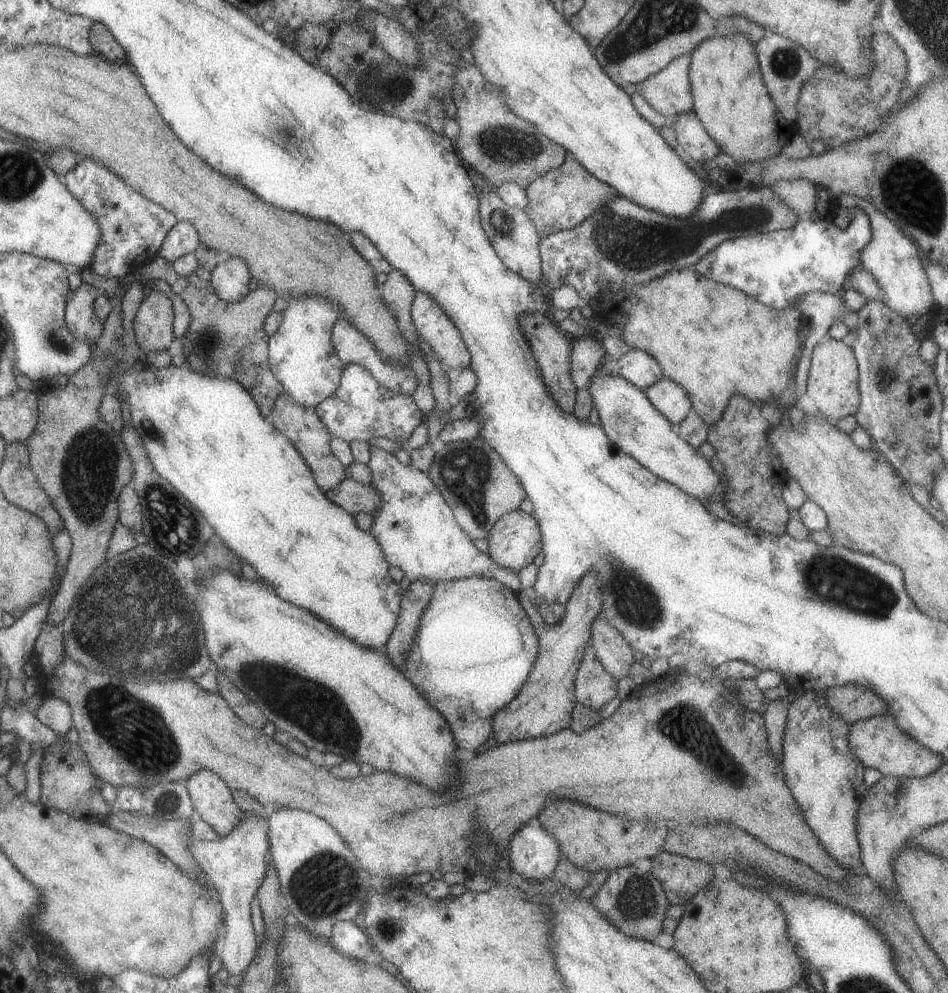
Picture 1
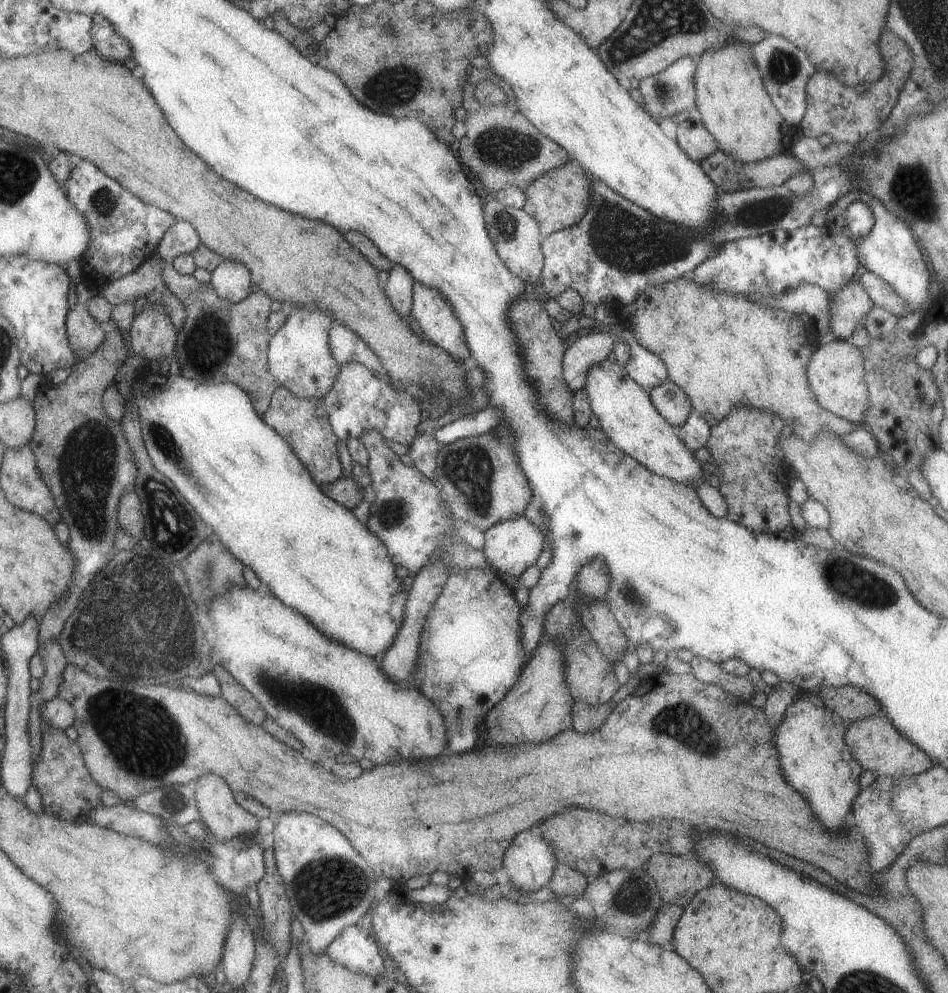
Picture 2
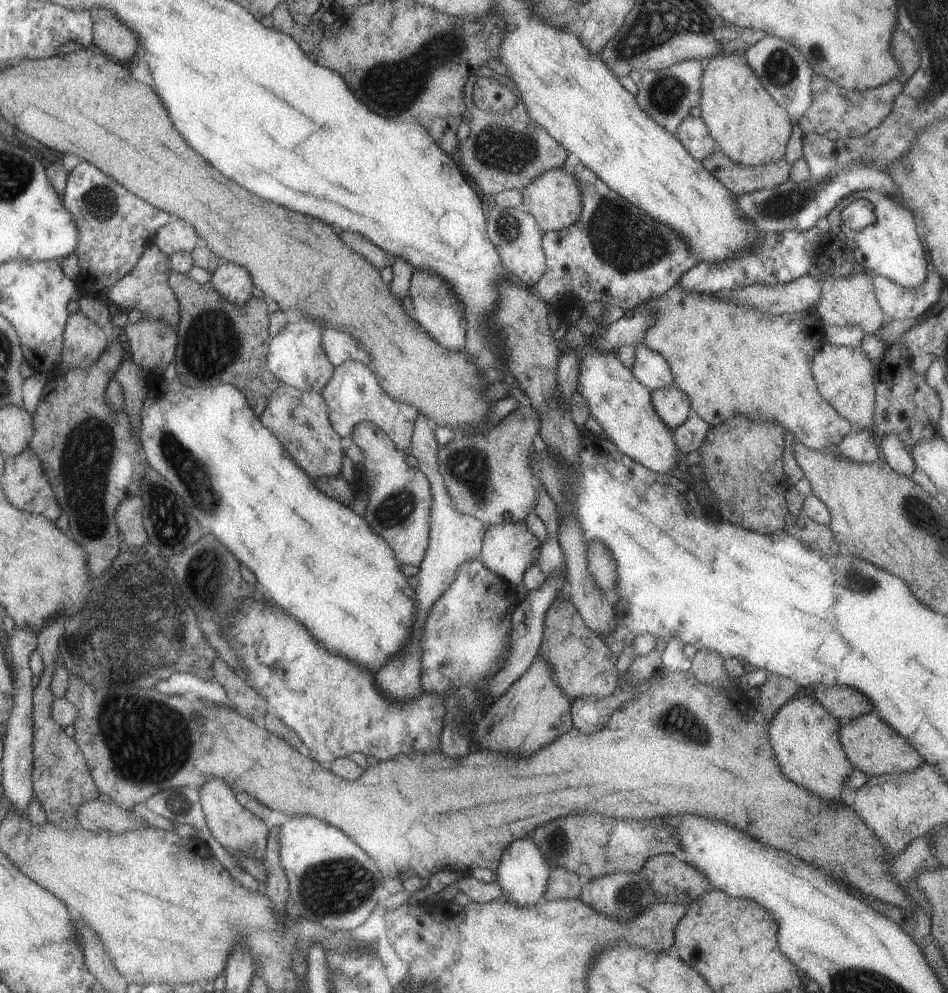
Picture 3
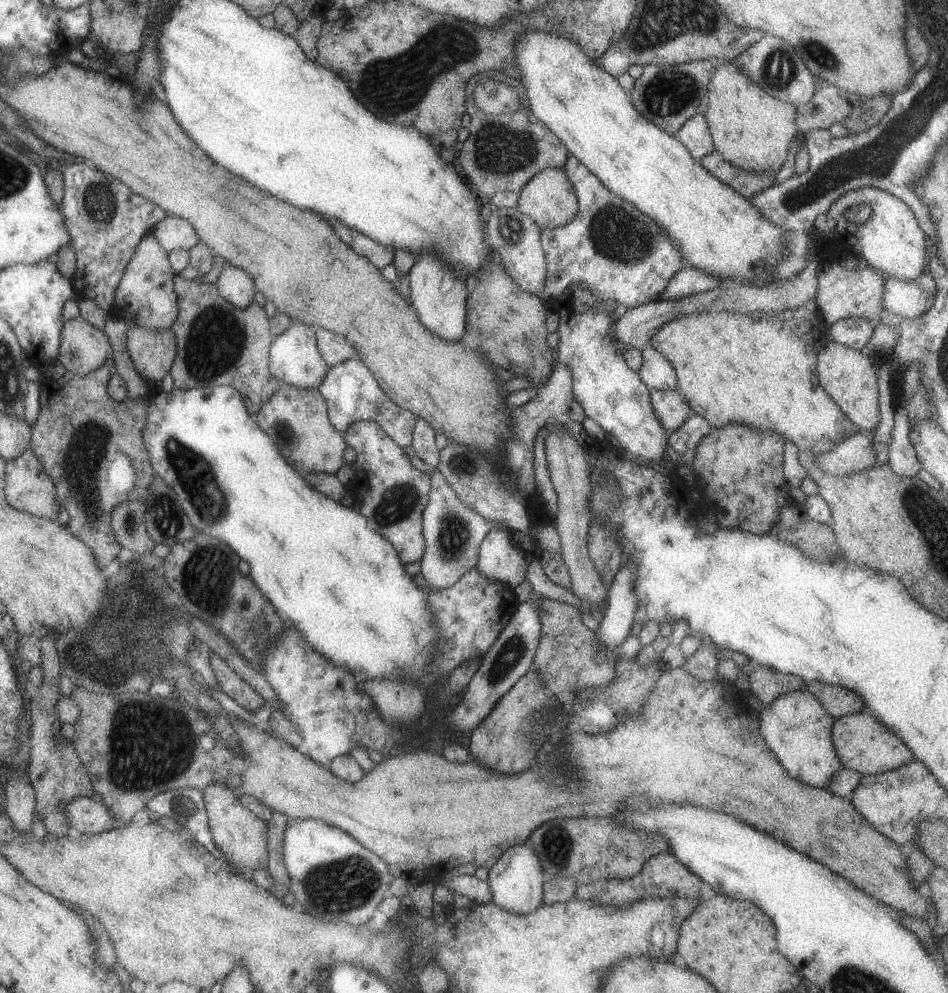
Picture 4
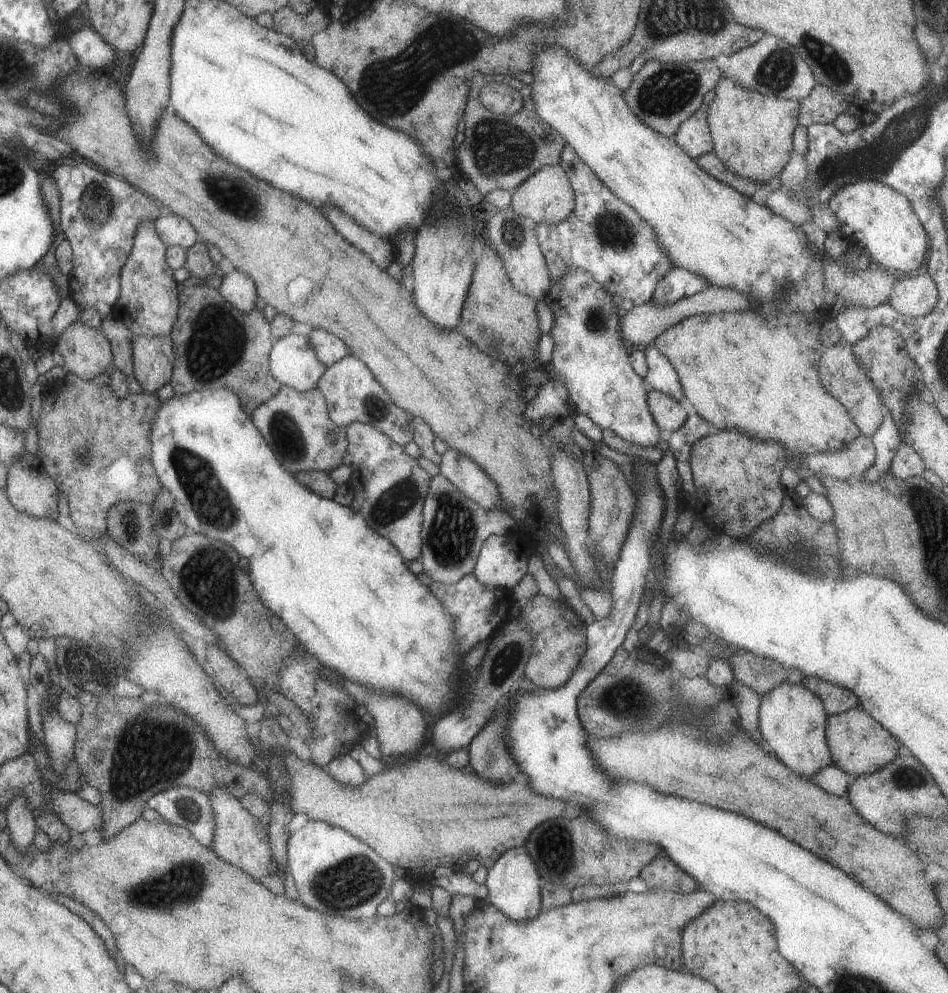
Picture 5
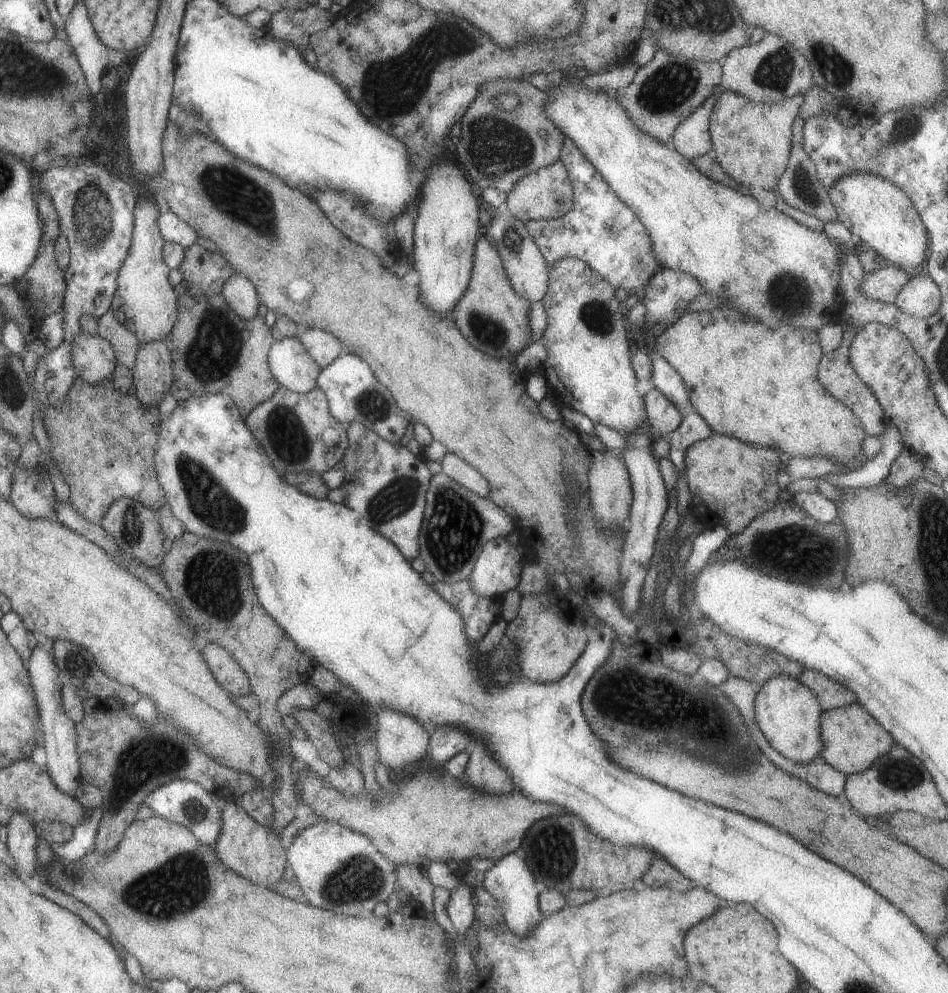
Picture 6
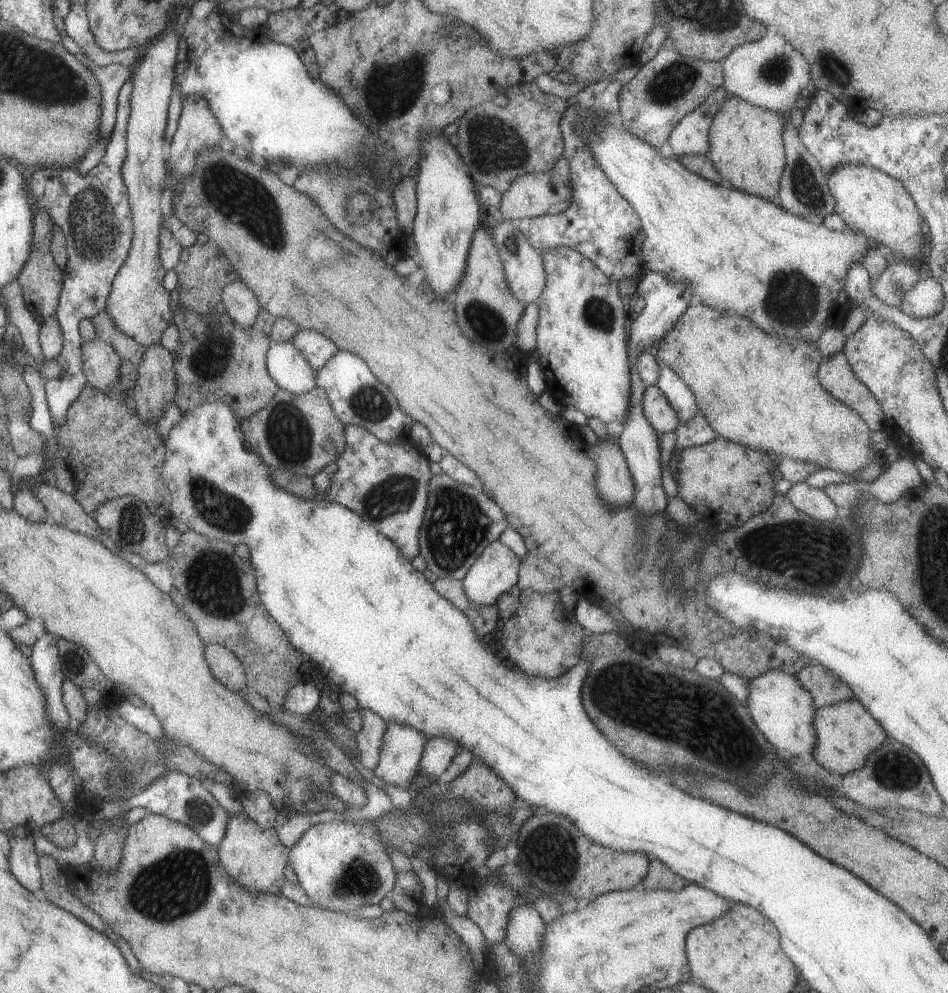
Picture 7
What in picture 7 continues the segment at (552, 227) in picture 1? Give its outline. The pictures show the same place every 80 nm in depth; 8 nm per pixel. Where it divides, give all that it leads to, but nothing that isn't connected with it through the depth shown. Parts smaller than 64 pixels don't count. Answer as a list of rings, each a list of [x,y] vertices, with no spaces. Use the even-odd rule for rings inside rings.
[[[563,155],[549,168],[549,172],[526,173],[508,186],[499,204],[499,213],[506,220],[536,218],[543,215],[555,215],[565,212],[572,200],[569,181],[569,168]]]

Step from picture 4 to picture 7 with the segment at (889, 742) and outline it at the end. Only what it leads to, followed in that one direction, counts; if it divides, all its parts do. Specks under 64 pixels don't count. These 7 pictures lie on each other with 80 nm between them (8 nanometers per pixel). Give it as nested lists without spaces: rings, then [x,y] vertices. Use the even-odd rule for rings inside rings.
[[[854,697],[815,709],[813,727],[817,736],[817,744],[812,752],[813,759],[837,775],[861,770],[862,766],[865,766],[867,756],[881,746],[883,738],[887,738],[883,728]]]

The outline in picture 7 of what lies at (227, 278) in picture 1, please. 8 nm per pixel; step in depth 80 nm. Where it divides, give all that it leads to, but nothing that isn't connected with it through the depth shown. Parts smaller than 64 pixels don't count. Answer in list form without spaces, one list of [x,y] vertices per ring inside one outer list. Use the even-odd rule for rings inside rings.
[[[236,280],[227,284],[222,289],[221,305],[229,319],[241,328],[257,326],[257,314],[260,310],[259,304],[250,292],[240,281]]]

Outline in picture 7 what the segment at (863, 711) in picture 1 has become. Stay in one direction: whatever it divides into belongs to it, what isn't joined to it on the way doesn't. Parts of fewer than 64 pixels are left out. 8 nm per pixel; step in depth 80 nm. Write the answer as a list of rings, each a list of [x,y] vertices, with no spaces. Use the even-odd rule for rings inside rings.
[[[819,665],[803,666],[794,678],[811,694],[815,709],[853,698],[852,691],[837,676]]]

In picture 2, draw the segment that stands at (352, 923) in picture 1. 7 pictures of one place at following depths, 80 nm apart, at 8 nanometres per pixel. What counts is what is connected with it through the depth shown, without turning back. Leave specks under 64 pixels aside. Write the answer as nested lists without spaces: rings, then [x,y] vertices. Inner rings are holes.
[[[358,924],[344,928],[328,945],[324,952],[333,962],[347,967],[351,972],[372,977],[384,977],[384,955],[373,936],[364,936],[359,931]]]

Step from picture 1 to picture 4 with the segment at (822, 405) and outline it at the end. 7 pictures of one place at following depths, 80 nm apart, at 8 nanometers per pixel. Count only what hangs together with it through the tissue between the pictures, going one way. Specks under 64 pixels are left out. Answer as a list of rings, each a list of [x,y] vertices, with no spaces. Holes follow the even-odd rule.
[[[828,341],[816,354],[818,384],[841,412],[859,431],[872,433],[878,425],[878,381],[875,366],[862,351]]]

